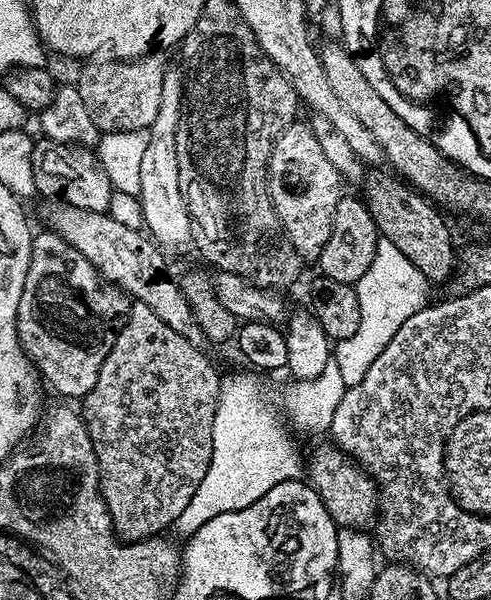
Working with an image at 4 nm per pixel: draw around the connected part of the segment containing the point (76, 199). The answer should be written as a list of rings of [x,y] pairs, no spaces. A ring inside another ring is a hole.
[[[40,139],[32,146],[32,166],[34,187],[39,196],[65,201],[67,205],[82,207],[82,211],[108,212],[114,190],[106,171],[100,166],[100,158],[91,148]]]

